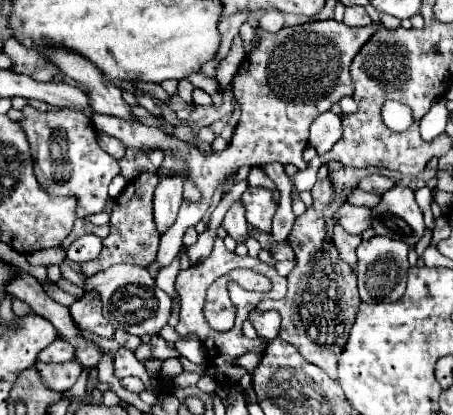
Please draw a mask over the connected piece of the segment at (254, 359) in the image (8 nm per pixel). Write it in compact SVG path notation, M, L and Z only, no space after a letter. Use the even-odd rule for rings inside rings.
M249 352L249 354L243 354L243 356L235 358L235 366L243 366L245 370L253 370L253 368L257 366L259 358L261 358L259 354L253 354L253 352Z

